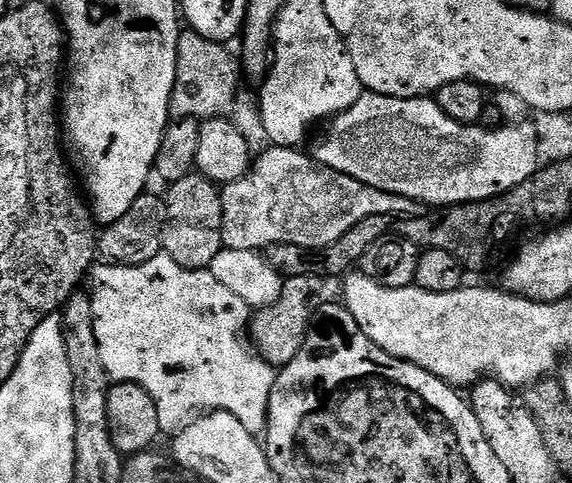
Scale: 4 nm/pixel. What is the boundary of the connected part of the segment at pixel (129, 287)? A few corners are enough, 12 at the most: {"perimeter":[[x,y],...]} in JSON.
{"perimeter":[[165,252],[96,265],[110,381],[159,429],[224,410],[262,435],[277,370],[245,300]]}

